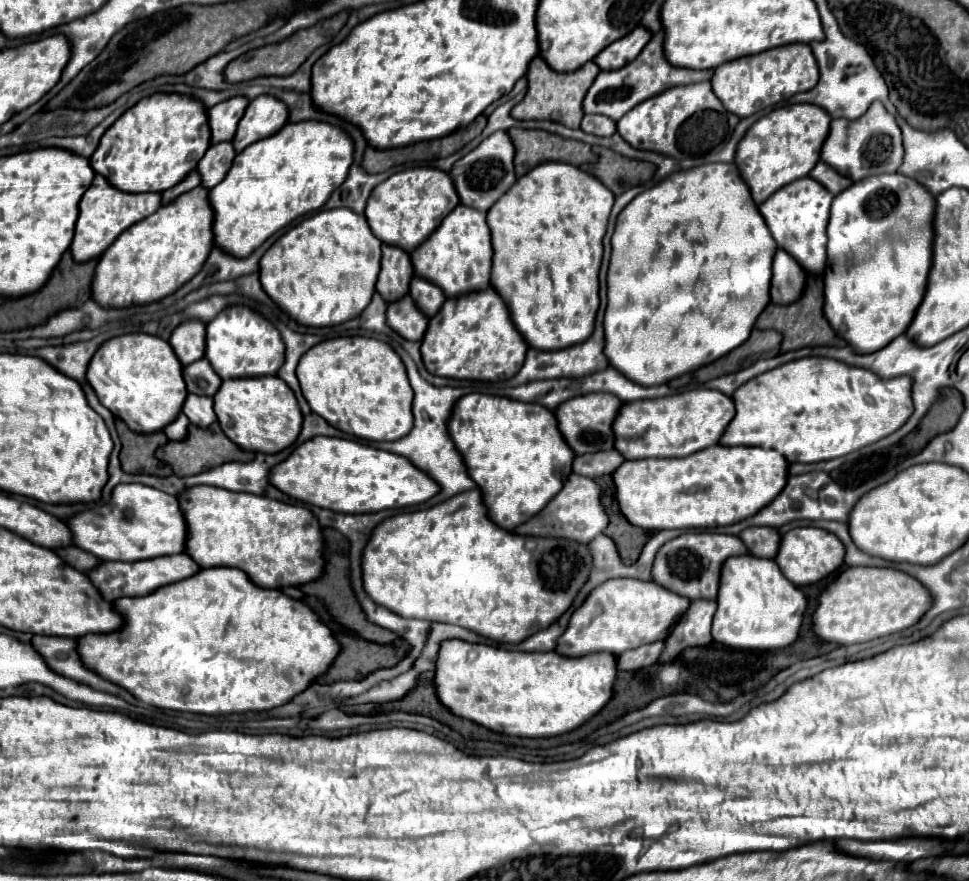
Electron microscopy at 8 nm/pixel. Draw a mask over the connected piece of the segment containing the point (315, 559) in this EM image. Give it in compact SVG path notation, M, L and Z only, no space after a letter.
M208 485L186 489L178 501L188 523L186 553L200 567L236 567L266 589L306 585L326 567L322 529L306 507Z

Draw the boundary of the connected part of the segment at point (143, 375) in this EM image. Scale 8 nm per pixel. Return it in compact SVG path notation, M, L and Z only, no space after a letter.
M146 333L122 335L106 341L92 357L86 377L100 403L136 433L162 431L178 417L188 395L182 379L182 363L174 355L170 343Z

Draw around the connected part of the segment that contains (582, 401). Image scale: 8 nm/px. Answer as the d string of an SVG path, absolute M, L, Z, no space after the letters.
M594 393L594 395L578 395L574 399L568 399L566 403L562 403L556 409L556 419L558 419L558 427L564 435L564 439L568 441L568 445L572 447L572 451L576 455L584 455L584 453L596 453L596 451L606 451L614 447L614 431L612 431L612 423L618 415L622 407L620 399L614 399L614 395L602 395L602 393Z

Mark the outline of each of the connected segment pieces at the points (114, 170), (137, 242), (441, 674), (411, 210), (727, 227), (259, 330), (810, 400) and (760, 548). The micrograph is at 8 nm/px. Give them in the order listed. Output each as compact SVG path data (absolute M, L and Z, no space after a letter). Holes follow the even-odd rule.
M156 93L142 99L138 105L128 109L100 139L98 149L90 157L90 165L98 175L106 175L110 183L116 183L120 191L166 191L180 183L190 171L196 169L198 161L210 147L208 113L204 105L186 95Z
M196 187L176 201L162 205L154 215L146 217L142 223L126 229L98 259L94 279L92 279L92 299L104 309L122 309L130 305L148 305L160 301L174 291L178 291L186 281L190 281L204 265L212 251L212 221L214 213L208 203L208 191Z
M462 639L444 641L436 663L438 699L454 713L484 725L492 731L516 737L556 737L570 733L594 717L610 699L616 681L618 657L612 653L590 653L584 657L564 657L556 651L526 653L506 651L484 643L468 643Z
M416 167L400 171L382 181L370 195L364 217L372 233L394 247L412 253L442 223L442 219L460 203L454 181L448 173L432 167Z
M710 163L710 165L686 169L686 171L676 171L676 173L668 175L656 187L634 197L624 207L624 211L618 215L616 231L612 235L612 257L610 257L610 269L608 269L608 307L606 307L606 315L604 315L604 335L606 335L604 353L610 361L610 365L616 367L618 371L622 371L630 381L650 387L650 385L662 385L662 383L666 383L674 377L680 377L688 371L696 371L702 365L708 365L708 363L724 357L734 347L740 347L750 337L750 331L752 331L758 315L770 303L768 291L770 291L770 279L772 279L774 251L776 251L774 237L770 235L770 231L758 211L758 205L754 203L750 189L744 183L744 179L740 177L740 171L734 163ZM724 269L730 271L730 285L718 283L716 279L710 283L708 281L704 283L704 279L708 279L710 273L720 273Z
M234 305L224 309L214 321L206 325L206 359L222 379L276 375L284 363L284 341L278 329L260 313Z
M832 359L790 361L750 379L732 395L736 417L720 443L778 449L790 463L836 459L898 431L914 411L912 383L910 377L884 381L868 369Z
M750 527L740 533L742 541L756 557L774 559L780 549L780 533L772 527Z

